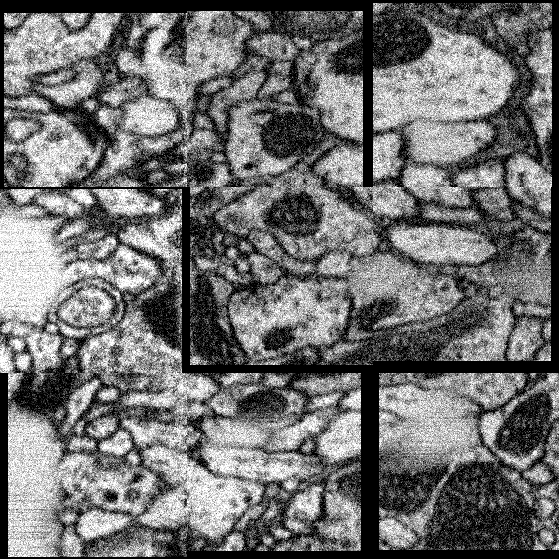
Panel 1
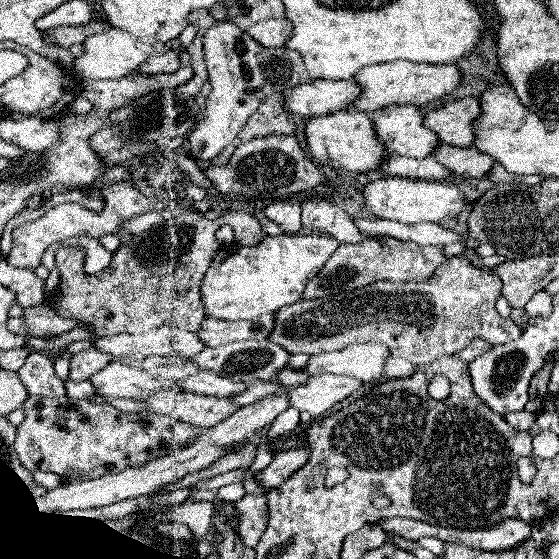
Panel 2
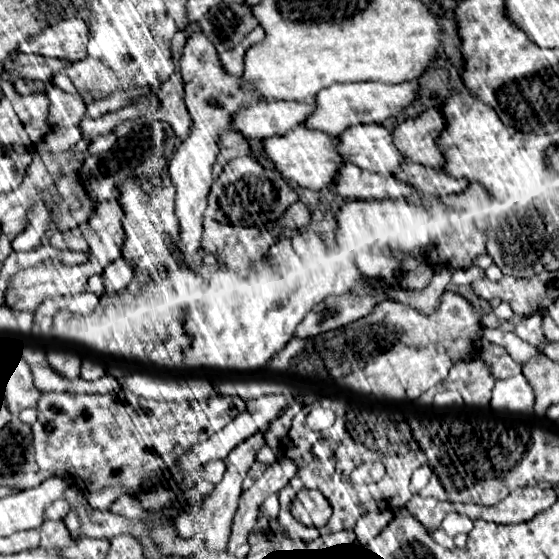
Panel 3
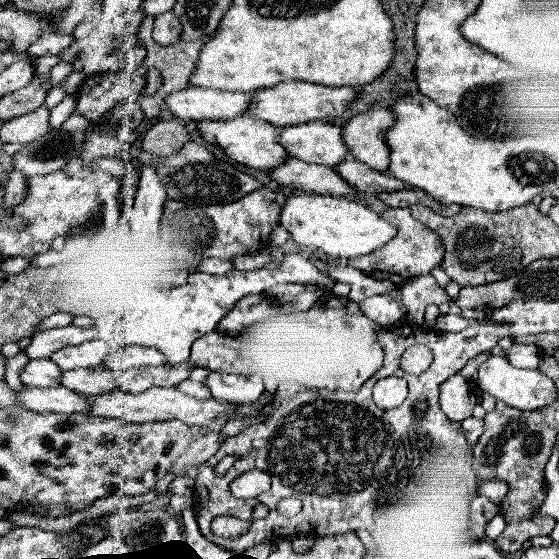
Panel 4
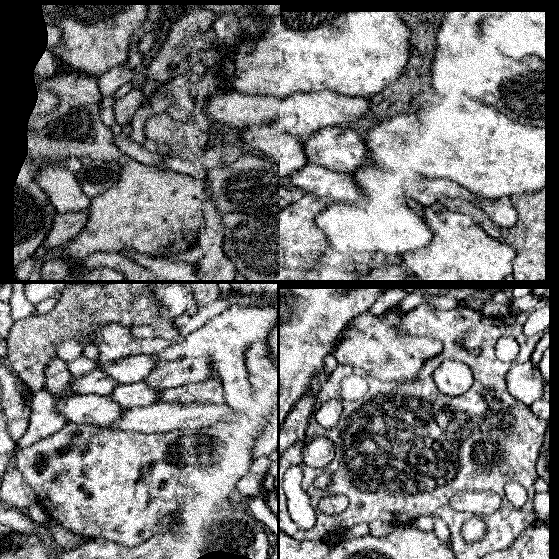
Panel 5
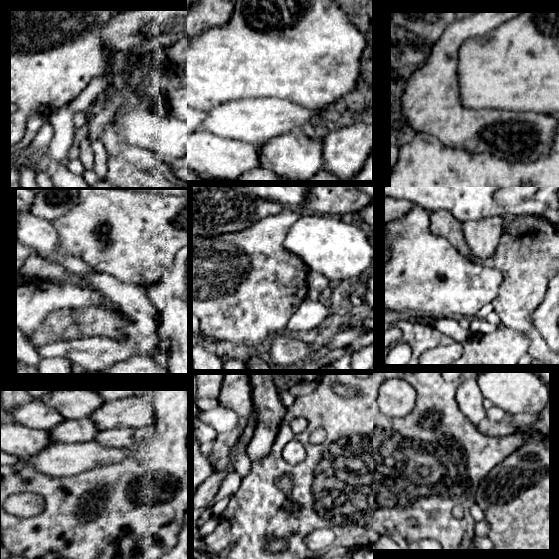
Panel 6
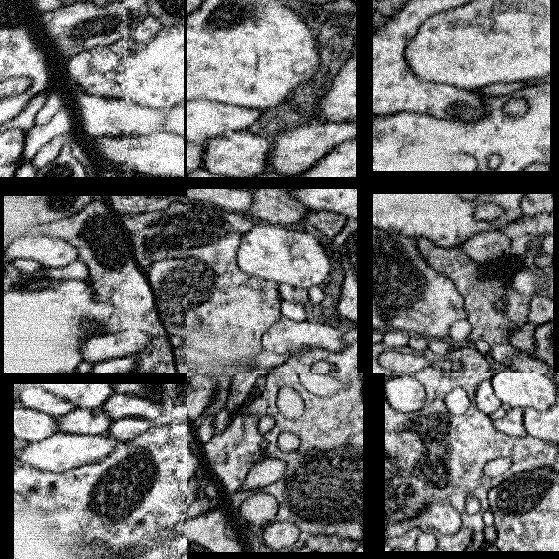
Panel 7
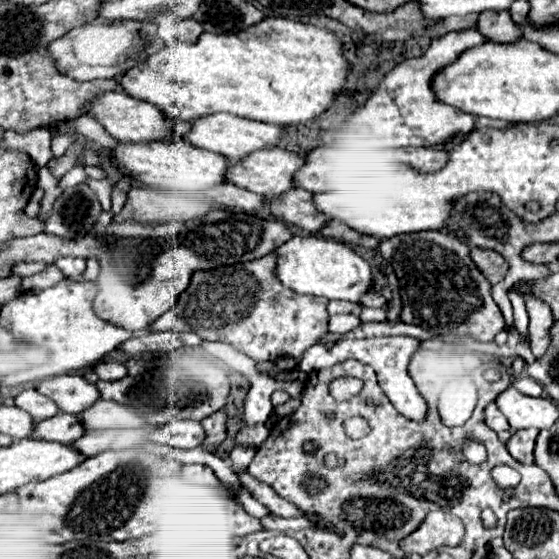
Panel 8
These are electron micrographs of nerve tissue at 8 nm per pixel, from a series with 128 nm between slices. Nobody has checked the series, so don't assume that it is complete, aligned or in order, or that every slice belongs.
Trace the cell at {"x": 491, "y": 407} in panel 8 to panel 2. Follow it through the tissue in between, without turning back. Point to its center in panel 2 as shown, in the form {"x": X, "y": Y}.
{"x": 501, "y": 378}

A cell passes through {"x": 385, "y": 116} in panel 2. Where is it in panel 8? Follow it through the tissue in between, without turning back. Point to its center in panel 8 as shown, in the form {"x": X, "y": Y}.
{"x": 270, "y": 172}

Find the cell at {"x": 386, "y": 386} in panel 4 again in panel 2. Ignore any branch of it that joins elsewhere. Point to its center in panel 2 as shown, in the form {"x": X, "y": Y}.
{"x": 439, "y": 388}

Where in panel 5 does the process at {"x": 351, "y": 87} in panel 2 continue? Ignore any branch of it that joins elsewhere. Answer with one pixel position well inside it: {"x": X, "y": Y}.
{"x": 234, "y": 109}

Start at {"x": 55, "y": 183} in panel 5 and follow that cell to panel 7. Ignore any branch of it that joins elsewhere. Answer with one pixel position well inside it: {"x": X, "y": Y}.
{"x": 53, "y": 253}

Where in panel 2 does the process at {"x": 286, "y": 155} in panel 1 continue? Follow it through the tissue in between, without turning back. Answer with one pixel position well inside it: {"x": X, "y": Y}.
{"x": 242, "y": 72}

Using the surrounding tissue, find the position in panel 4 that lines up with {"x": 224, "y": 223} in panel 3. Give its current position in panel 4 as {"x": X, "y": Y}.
{"x": 191, "y": 204}

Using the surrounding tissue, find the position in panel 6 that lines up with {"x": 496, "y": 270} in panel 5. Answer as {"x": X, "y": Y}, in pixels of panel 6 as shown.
{"x": 474, "y": 292}

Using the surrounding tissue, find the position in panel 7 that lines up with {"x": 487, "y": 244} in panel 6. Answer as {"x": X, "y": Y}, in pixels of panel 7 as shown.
{"x": 462, "y": 264}

